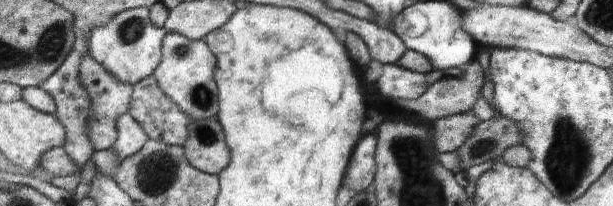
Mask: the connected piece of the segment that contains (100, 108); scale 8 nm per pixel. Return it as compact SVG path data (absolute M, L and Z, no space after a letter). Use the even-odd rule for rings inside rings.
M86 55L80 64L81 72L78 72L78 76L81 76L82 83L86 86L92 102L92 108L87 118L93 148L95 151L109 149L117 140L116 122L118 118L129 110L133 85L120 81L91 56Z

